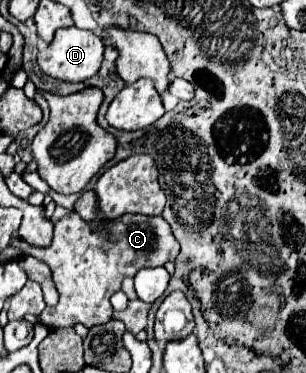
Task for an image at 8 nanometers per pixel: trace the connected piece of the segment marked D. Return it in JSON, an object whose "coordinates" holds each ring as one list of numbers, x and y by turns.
{"coordinates":[[66,27,66,29,60,29,54,33,52,43,38,53,36,63,42,69,42,73,46,73,48,77,54,77,60,81,70,81,70,83,86,81,98,73,100,63,104,59,102,53,104,53,104,45,92,31,82,31,78,27]]}

